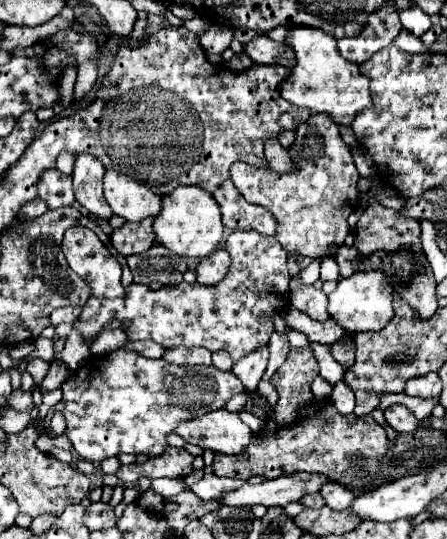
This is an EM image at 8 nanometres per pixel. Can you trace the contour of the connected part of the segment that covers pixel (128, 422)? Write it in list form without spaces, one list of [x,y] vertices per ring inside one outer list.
[[[125,349],[91,357],[61,389],[67,421],[65,435],[71,439],[73,449],[93,463],[121,453],[159,457],[167,447],[165,435],[181,421],[223,407],[235,393],[245,393],[251,401],[257,397],[255,391],[241,385],[233,371],[219,371],[213,365],[179,365],[177,371],[165,359],[147,359]]]

